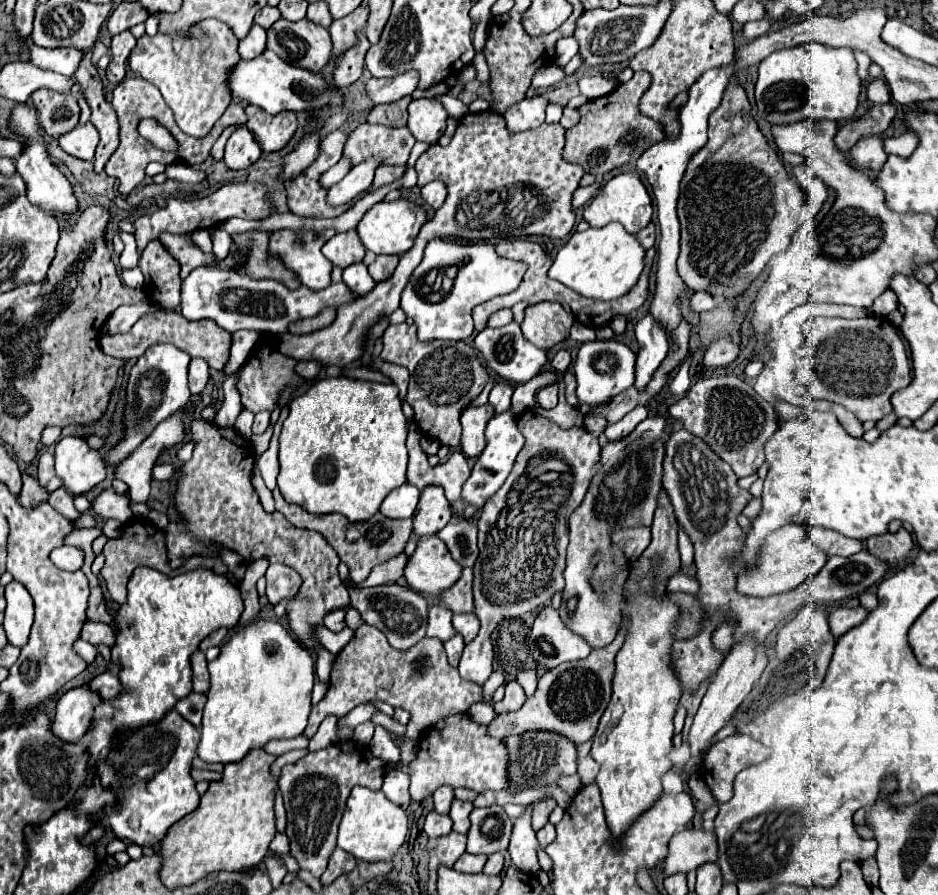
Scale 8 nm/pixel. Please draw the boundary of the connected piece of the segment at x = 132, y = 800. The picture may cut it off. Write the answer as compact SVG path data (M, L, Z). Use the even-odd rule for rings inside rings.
M171 709L163 719L159 719L159 723L149 723L139 731L125 735L121 747L115 747L115 751L111 751L107 763L101 769L101 783L103 787L111 787L111 791L117 791L115 803L107 807L105 817L119 839L127 839L139 847L155 845L165 837L167 829L173 823L181 821L185 815L193 813L199 807L199 793L195 789L195 781L189 775L197 745L199 731L191 723L187 723L175 709ZM135 775L139 779L137 783L133 783Z

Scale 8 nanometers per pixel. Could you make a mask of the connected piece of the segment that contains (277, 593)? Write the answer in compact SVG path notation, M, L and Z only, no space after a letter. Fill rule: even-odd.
M271 563L265 573L265 579L267 579L267 599L271 605L295 597L303 583L301 575L283 563Z

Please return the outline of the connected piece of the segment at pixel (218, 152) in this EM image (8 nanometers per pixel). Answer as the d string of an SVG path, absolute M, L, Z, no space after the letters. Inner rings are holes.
M227 127L227 129L221 133L221 137L219 137L217 145L213 145L213 149L211 149L211 157L213 157L213 159L217 159L217 161L221 161L221 159L223 159L223 147L225 147L225 143L227 143L227 139L229 139L231 131L235 131L235 127Z

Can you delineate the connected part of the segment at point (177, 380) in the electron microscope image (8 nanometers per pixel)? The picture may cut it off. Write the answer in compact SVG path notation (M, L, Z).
M157 343L153 347L149 347L133 365L131 369L131 377L129 377L129 387L127 387L127 403L131 403L131 407L135 407L135 395L139 395L139 387L159 387L159 391L163 391L163 399L159 399L159 407L155 407L155 411L151 411L151 419L147 419L147 423L139 423L139 427L135 427L135 431L131 431L131 435L127 435L127 439L123 439L117 447L107 451L107 463L109 465L117 465L119 461L123 461L127 457L127 453L131 453L147 435L151 435L151 431L163 421L167 419L171 413L175 413L177 409L181 409L189 397L189 377L187 377L187 369L189 369L189 361L191 357L169 345L169 343Z

